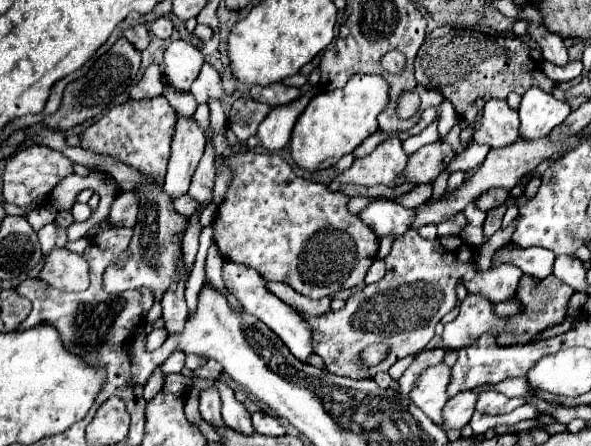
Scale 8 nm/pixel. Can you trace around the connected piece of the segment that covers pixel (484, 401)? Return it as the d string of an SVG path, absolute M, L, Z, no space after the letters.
M482 391L478 397L478 405L476 409L486 413L486 415L498 415L498 413L510 413L512 409L528 403L532 397L536 397L536 393L528 393L528 397L506 397L498 391Z

